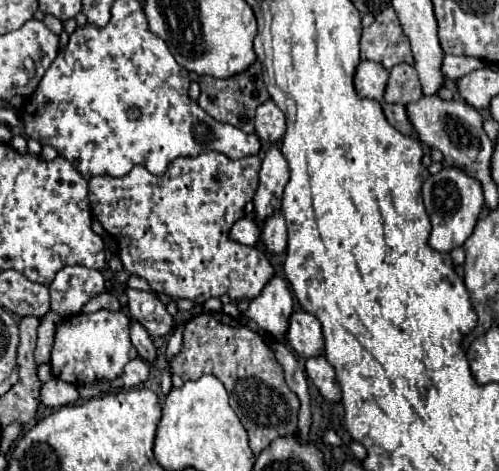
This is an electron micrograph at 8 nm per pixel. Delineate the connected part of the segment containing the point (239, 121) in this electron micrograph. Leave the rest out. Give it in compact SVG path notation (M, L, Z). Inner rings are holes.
M257 61L251 69L247 69L241 75L235 75L231 79L217 79L217 77L209 77L203 75L199 77L199 87L201 87L201 95L199 95L199 107L209 113L213 119L221 121L221 123L229 123L245 133L253 133L253 119L255 119L255 109L269 101L269 93L265 89L263 83L263 65Z

